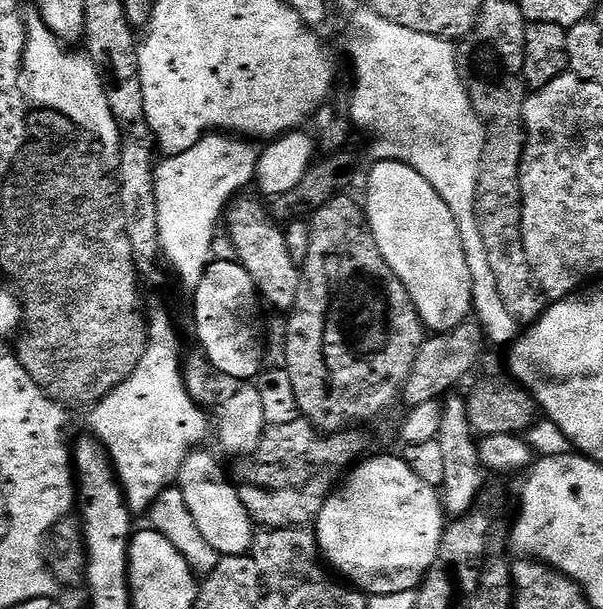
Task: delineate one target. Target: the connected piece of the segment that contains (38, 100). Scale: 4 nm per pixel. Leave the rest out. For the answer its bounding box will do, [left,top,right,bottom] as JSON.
[22,18,122,161]

